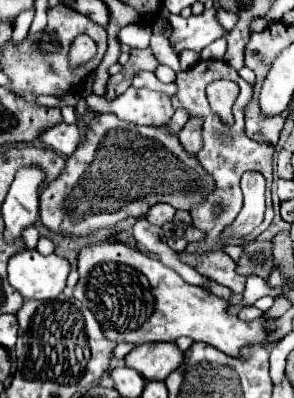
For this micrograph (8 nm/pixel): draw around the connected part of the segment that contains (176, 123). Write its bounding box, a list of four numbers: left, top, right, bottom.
[163,108,189,132]

